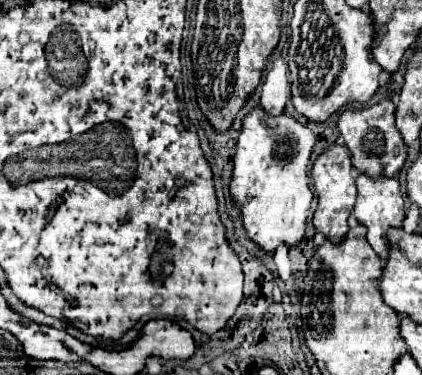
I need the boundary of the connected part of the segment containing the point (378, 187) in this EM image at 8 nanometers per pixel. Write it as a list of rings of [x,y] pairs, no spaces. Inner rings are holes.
[[[360,174],[356,178],[356,204],[354,204],[354,218],[358,224],[368,228],[368,242],[374,248],[374,252],[382,258],[382,262],[388,260],[388,228],[402,228],[404,220],[404,200],[400,192],[400,184],[396,178],[366,178],[366,174]]]

